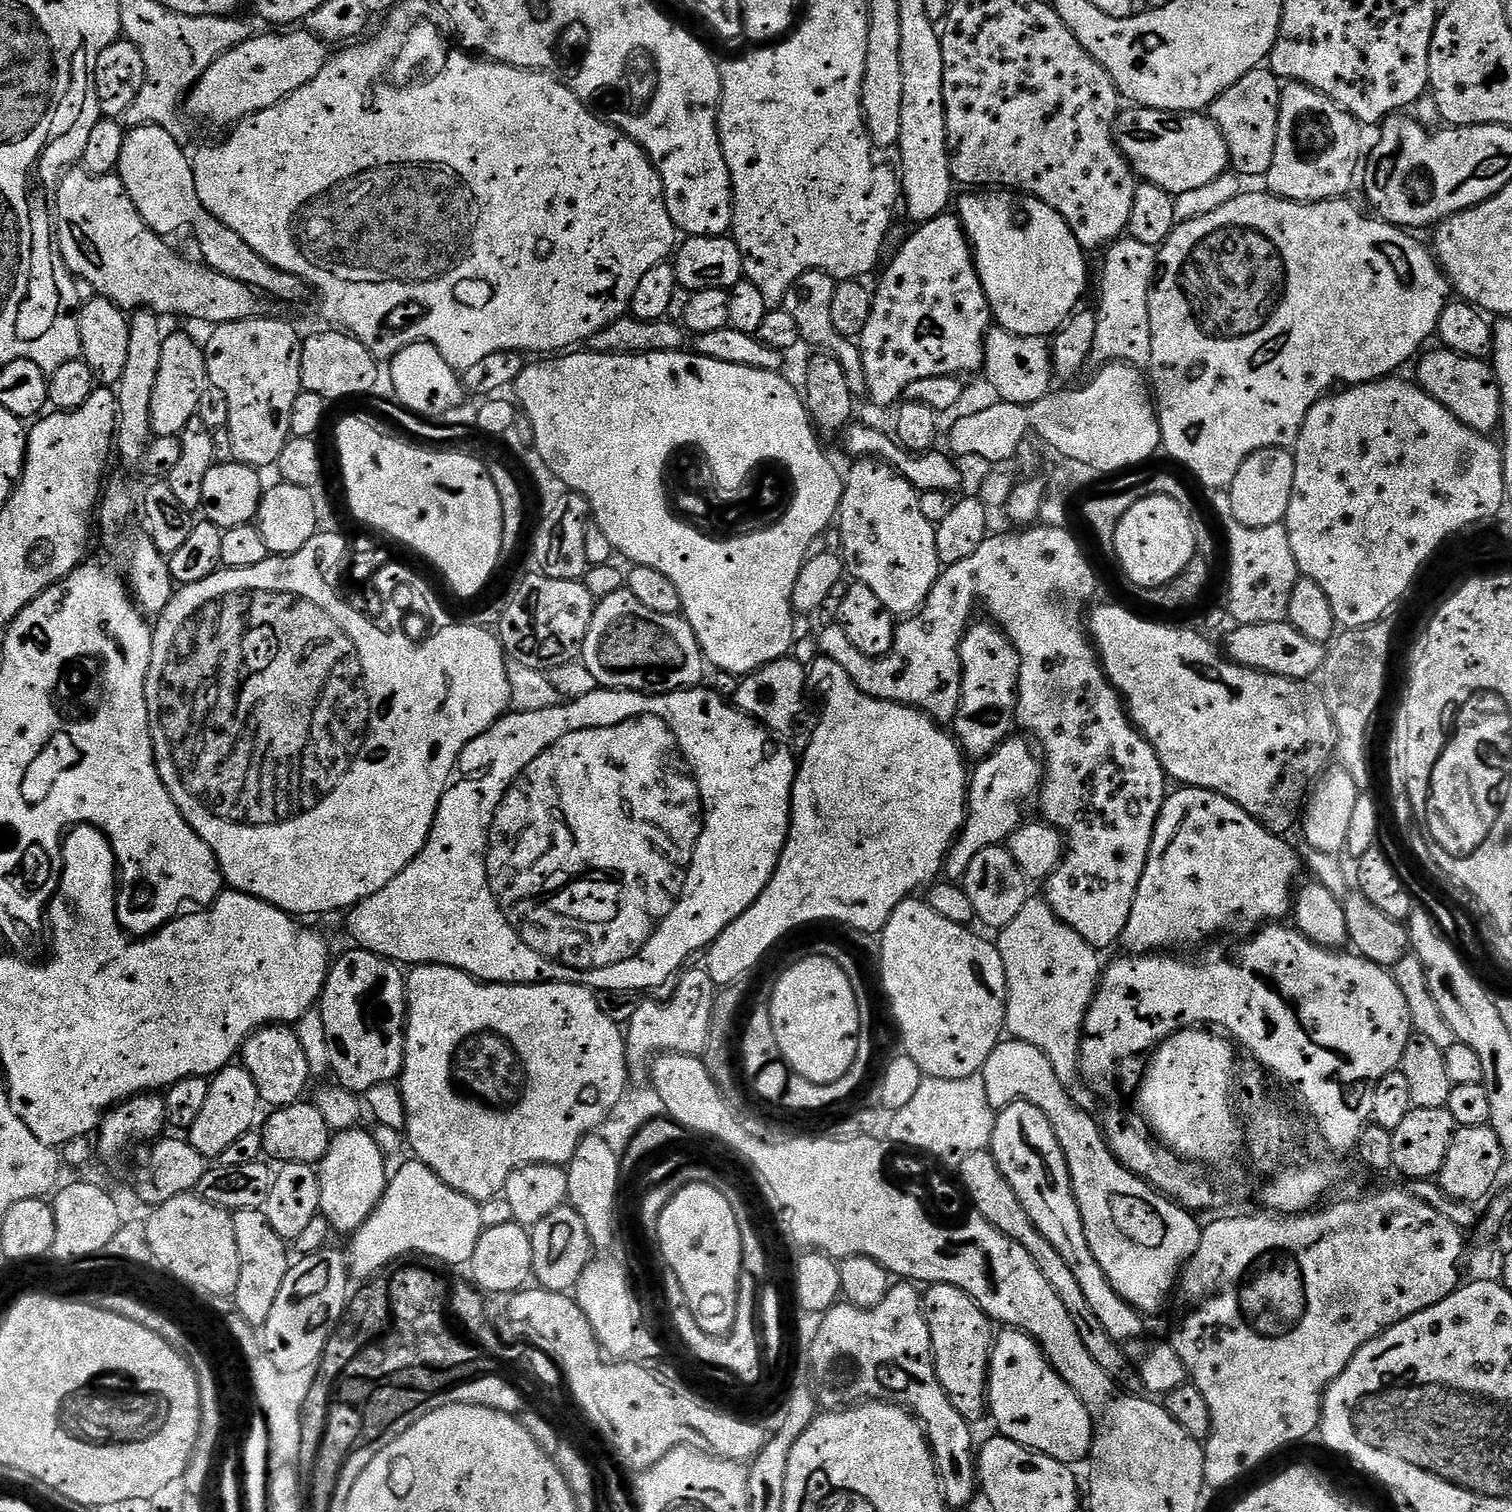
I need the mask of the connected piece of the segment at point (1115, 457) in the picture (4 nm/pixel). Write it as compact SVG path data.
M1112 361L1080 390L1053 390L1032 404L1000 401L978 414L958 420L948 433L949 451L960 457L978 454L998 466L1019 453L1027 426L1036 426L1062 452L1090 462L1102 470L1132 465L1138 468L1161 449L1160 420L1147 379L1139 367Z

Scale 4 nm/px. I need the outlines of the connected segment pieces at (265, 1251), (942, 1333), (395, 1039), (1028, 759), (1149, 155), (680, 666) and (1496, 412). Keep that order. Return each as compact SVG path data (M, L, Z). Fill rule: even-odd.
M259 1208L232 1213L234 1238L238 1242L238 1286L234 1297L235 1311L253 1326L263 1326L274 1307L278 1290L285 1281L290 1267L289 1245L270 1226L270 1218Z
M949 1284L931 1285L923 1293L924 1317L930 1326L932 1357L938 1382L950 1398L954 1410L970 1422L985 1415L988 1402L988 1363L994 1343L993 1321L966 1293Z
M356 946L353 952L342 953L337 960L335 957L331 961L328 980L324 983L324 991L318 1001L318 1010L322 1014L322 1022L326 1022L329 1062L339 1087L366 1094L374 1086L391 1084L399 1077L404 1068L404 1029L408 1027L408 990L401 965L364 946Z
M1019 735L1005 740L998 746L998 750L990 753L985 760L979 761L971 773L968 786L968 819L965 820L964 829L952 845L946 861L946 876L949 881L963 881L970 862L974 862L974 854L982 854L982 850L1007 842L1025 819L1024 803L1039 793L1042 783L1041 757L1028 740Z
M1128 106L1121 111L1114 129L1116 144L1120 152L1128 159L1132 171L1143 183L1153 184L1162 190L1172 193L1173 197L1186 194L1186 190L1199 190L1214 182L1224 172L1229 171L1226 140L1222 138L1222 130L1207 115L1199 112L1163 112L1153 108Z
M621 590L598 601L590 630L586 630L586 642L582 662L590 674L594 674L597 685L604 690L631 690L645 694L678 692L682 688L694 688L701 683L706 669L704 651L696 640L694 630L687 620L679 615L659 616L654 610L646 610L634 594Z
M1447 350L1439 351L1425 351L1419 357L1421 360L1416 368L1415 383L1442 406L1446 406L1446 410L1450 410L1450 414L1454 414L1454 418L1458 418L1468 428L1481 434L1492 434L1495 428L1497 431L1501 423L1502 398L1495 368L1488 360L1475 360Z

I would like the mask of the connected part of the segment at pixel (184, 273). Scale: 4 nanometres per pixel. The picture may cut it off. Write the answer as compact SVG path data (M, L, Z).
M76 166L64 173L60 177L60 184L56 187L56 202L54 205L54 220L56 226L56 238L60 246L60 253L66 262L69 272L73 277L90 282L90 286L94 286L97 296L105 296L110 302L114 302L117 306L125 310L147 310L156 313L161 318L167 316L185 316L188 320L201 320L207 326L215 326L218 324L229 324L230 322L238 322L239 320L253 319L265 311L264 304L259 300L261 297L255 288L250 285L243 284L228 278L224 274L216 273L215 270L209 268L203 262L195 264L192 260L187 260L184 256L179 256L174 249L171 248L169 241L165 237L155 233L143 220L141 214L135 209L134 202L131 201L130 194L127 193L126 186L123 185L120 178L116 175L110 176L92 176L89 172L84 171L83 167Z

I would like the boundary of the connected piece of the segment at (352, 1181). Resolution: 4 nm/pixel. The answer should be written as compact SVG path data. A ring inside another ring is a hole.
M354 1127L337 1133L329 1144L326 1155L323 1156L317 1167L321 1215L327 1218L332 1224L333 1231L337 1233L351 1234L368 1220L370 1214L384 1196L390 1179L389 1171L386 1170L387 1159L380 1148L380 1144L376 1141L375 1135L362 1129Z

